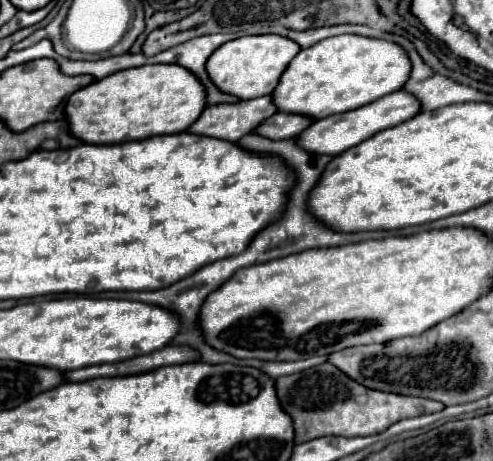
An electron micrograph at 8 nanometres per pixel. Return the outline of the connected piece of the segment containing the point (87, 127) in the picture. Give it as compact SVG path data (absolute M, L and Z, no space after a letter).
M180 65L124 69L76 91L66 103L70 133L84 143L122 143L162 133L186 131L206 107L206 87Z

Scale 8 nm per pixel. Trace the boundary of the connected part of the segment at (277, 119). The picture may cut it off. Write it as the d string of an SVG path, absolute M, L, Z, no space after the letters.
M278 111L276 115L272 115L270 119L266 119L256 131L264 137L270 139L294 139L298 137L306 125L314 123L312 117L306 115L296 115L296 113L282 113Z

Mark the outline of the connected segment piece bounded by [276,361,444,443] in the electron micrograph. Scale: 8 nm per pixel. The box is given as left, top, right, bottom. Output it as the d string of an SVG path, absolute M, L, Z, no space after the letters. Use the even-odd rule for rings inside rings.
M330 361L294 375L278 377L276 391L282 409L294 421L296 443L312 441L316 437L326 437L326 435L342 435L342 437L376 435L380 431L386 431L390 425L398 423L400 419L420 417L444 409L442 403L432 399L366 389L364 385L358 385L354 379L346 377L346 373L342 373Z

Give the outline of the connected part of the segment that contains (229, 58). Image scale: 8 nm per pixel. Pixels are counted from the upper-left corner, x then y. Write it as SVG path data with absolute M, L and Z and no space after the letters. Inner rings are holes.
M246 35L222 45L216 49L206 61L206 69L212 81L230 95L238 99L254 99L262 95L270 95L280 83L280 73L286 71L290 61L298 55L300 45L282 35Z

